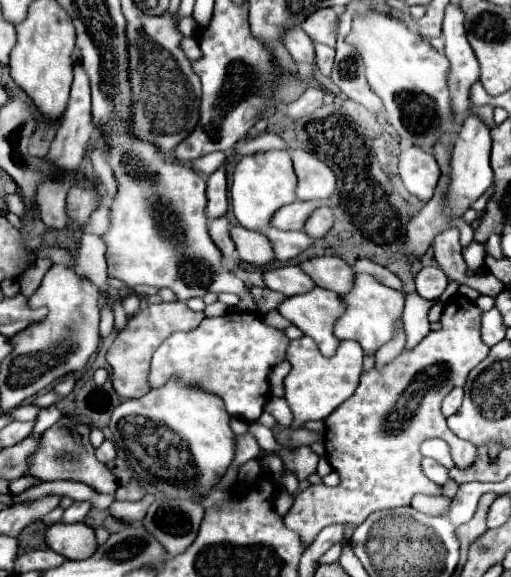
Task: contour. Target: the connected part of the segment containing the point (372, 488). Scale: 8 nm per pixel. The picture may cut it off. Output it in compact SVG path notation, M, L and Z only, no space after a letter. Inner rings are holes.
M454 295L442 313L442 329L430 331L414 349L402 351L396 359L386 363L384 367L372 367L368 371L362 371L360 385L356 393L342 403L336 411L332 411L324 423L324 445L326 445L326 459L332 465L332 469L340 475L340 485L326 487L326 485L310 485L306 491L300 491L296 495L296 501L292 509L286 513L284 523L288 529L294 529L300 533L304 545L310 545L310 541L328 525L344 525L344 539L350 541L352 531L374 511L380 509L394 509L402 505L410 505L410 499L416 493L428 493L428 495L440 495L440 487L432 483L424 473L420 471L420 443L430 437L444 439L450 445L450 453L454 457L454 463L460 463L460 467L468 467L476 459L476 447L468 441L462 441L456 437L448 425L446 417L440 411L440 403L444 395L454 389L462 387L466 383L468 373L488 357L490 347L486 347L480 339L480 315L482 311L468 301L466 297Z

